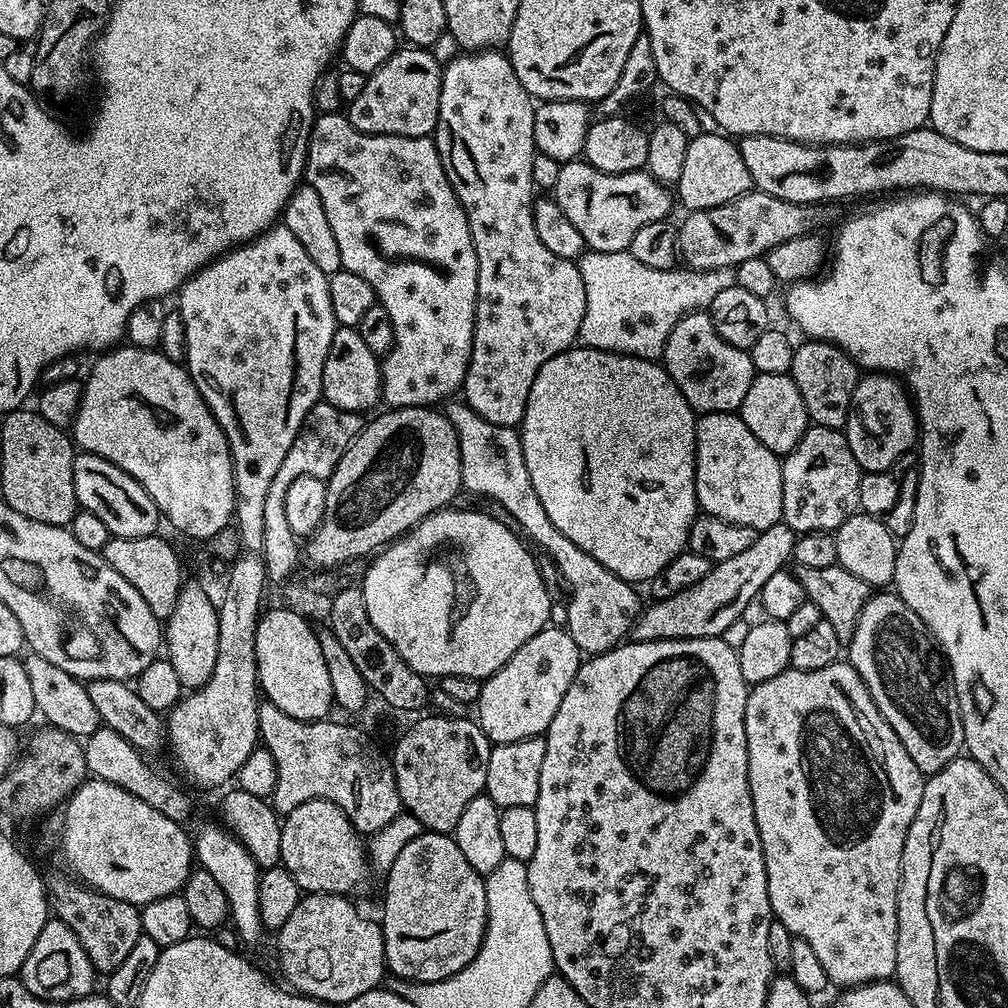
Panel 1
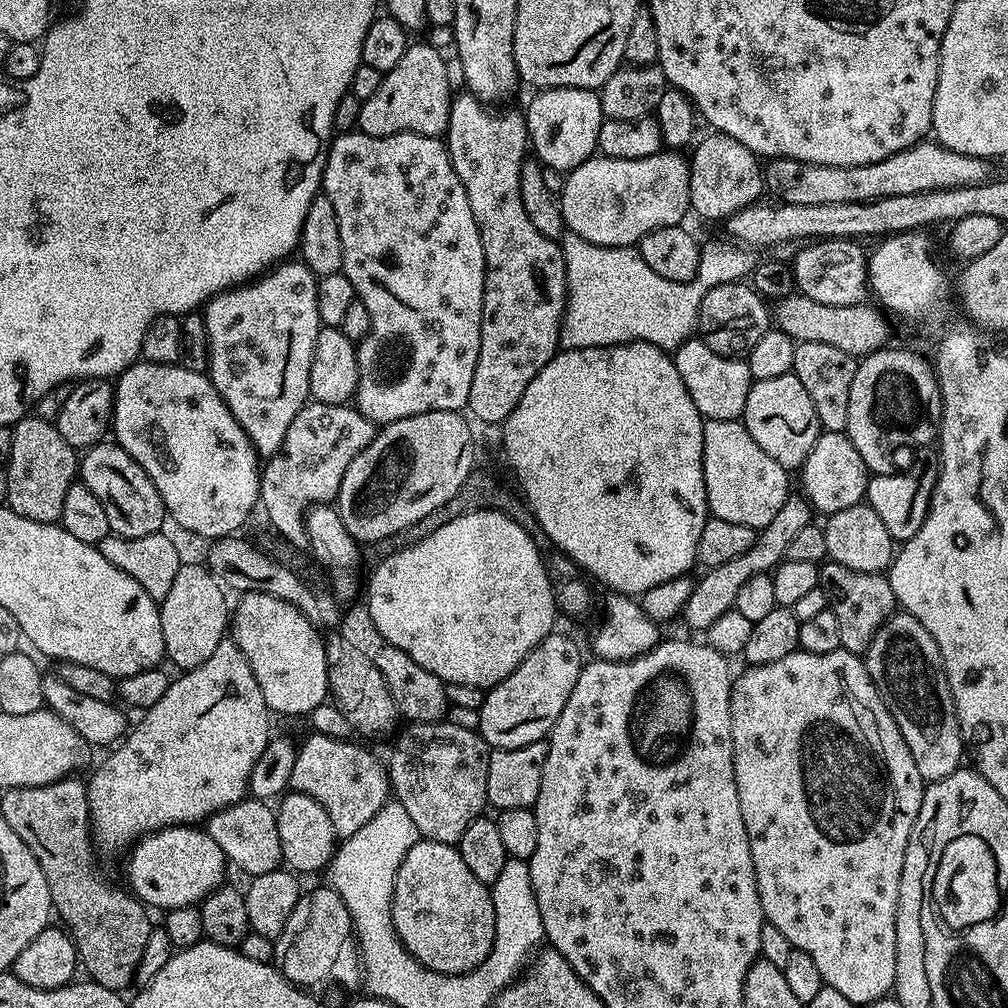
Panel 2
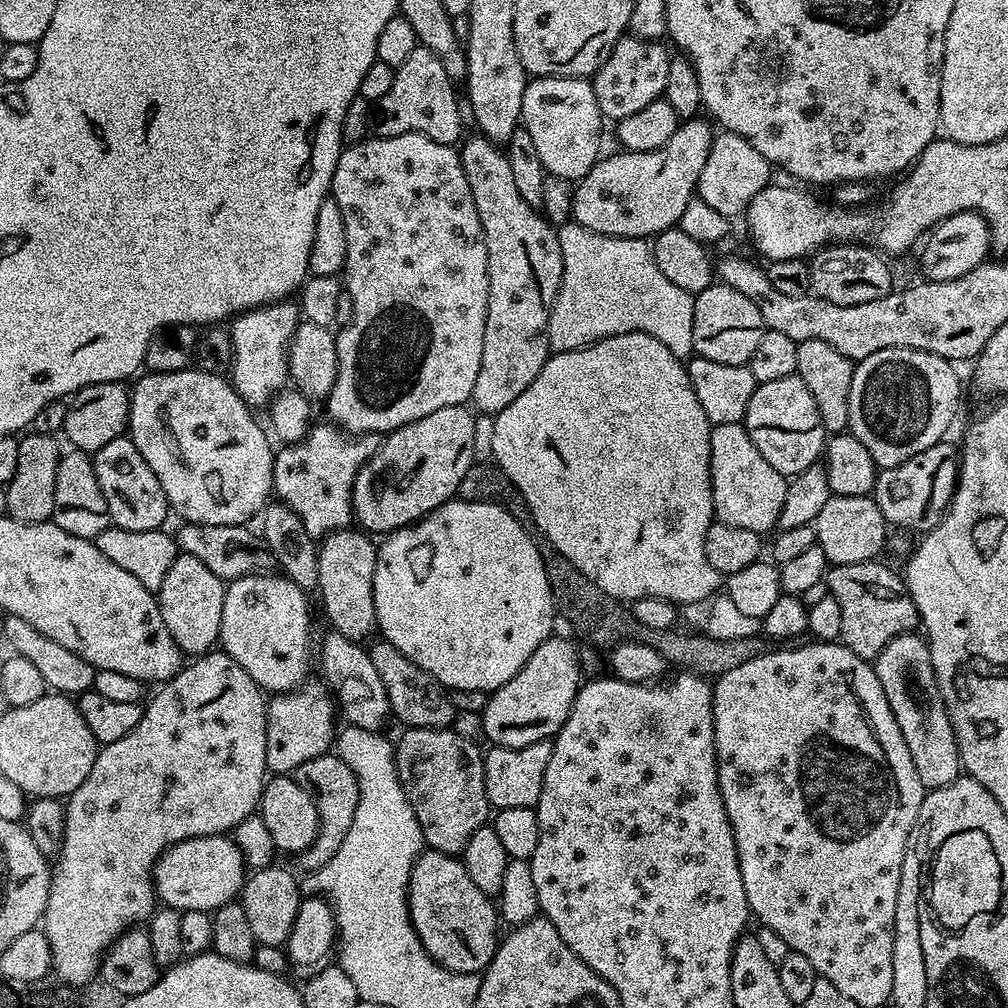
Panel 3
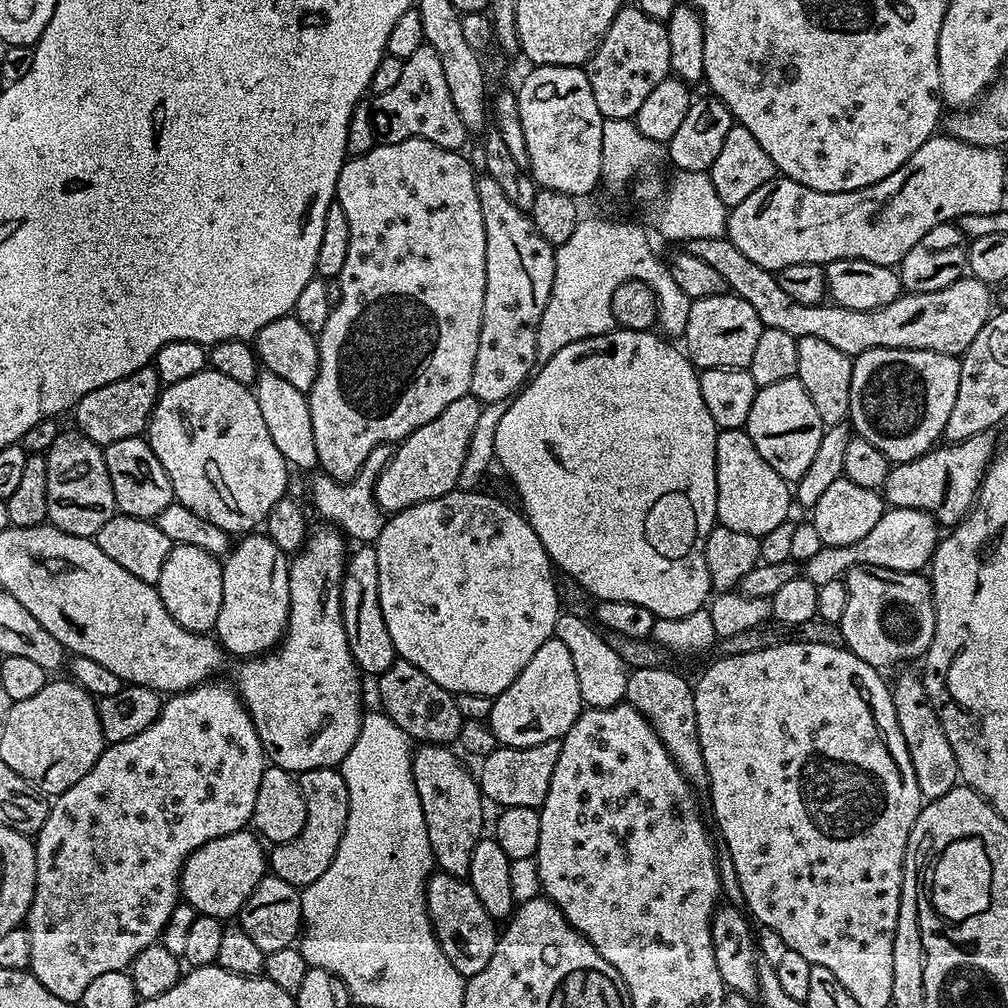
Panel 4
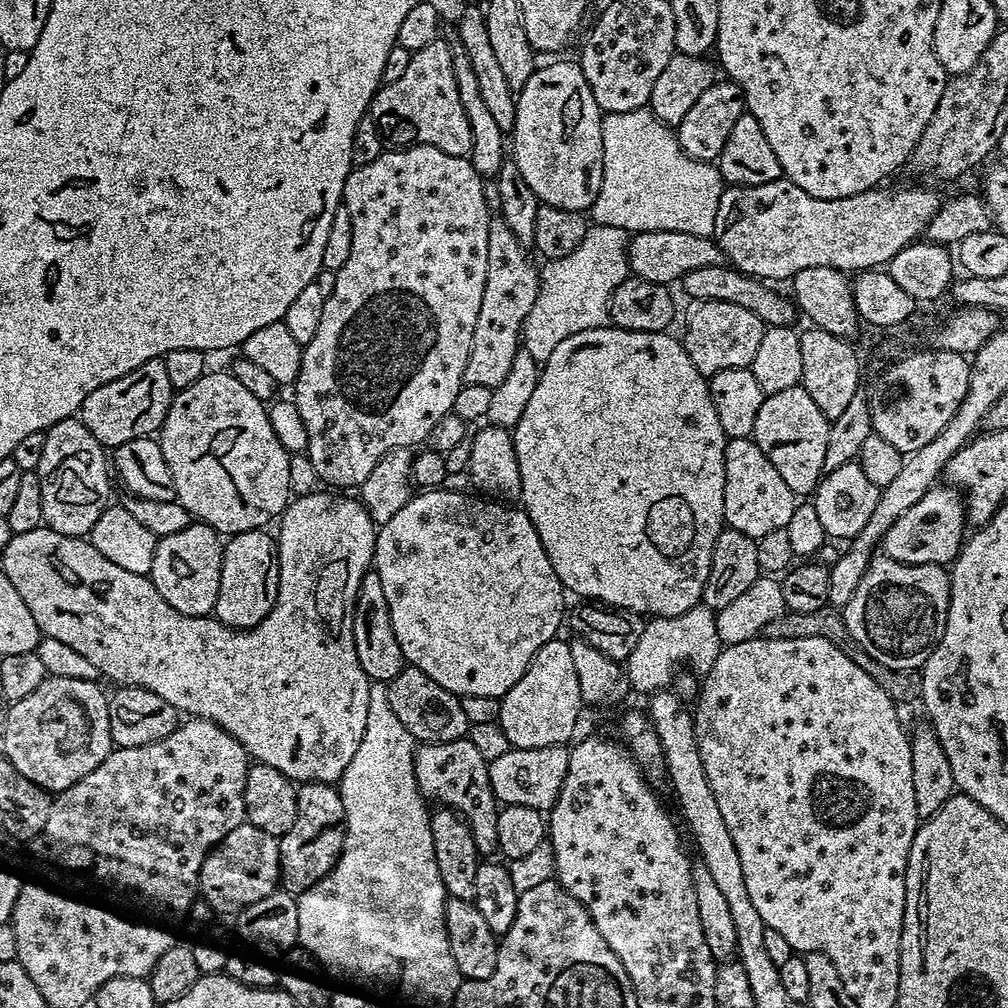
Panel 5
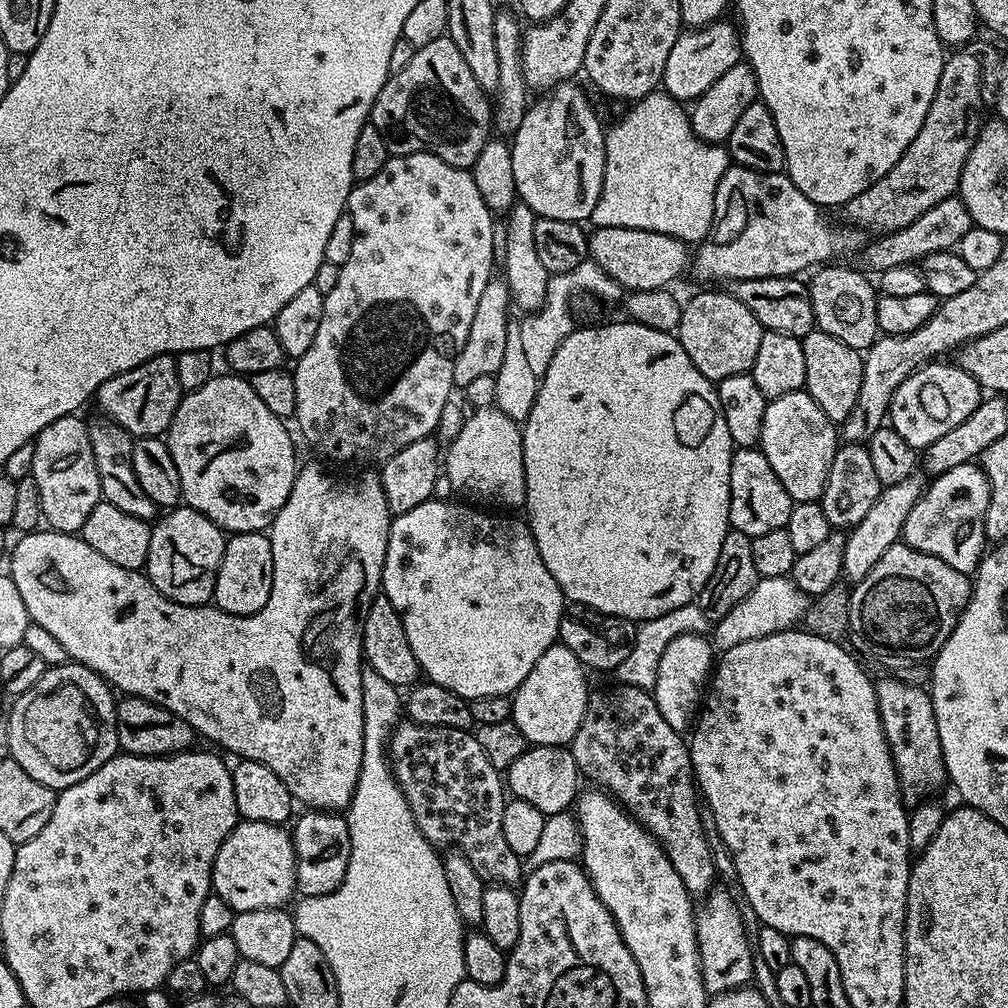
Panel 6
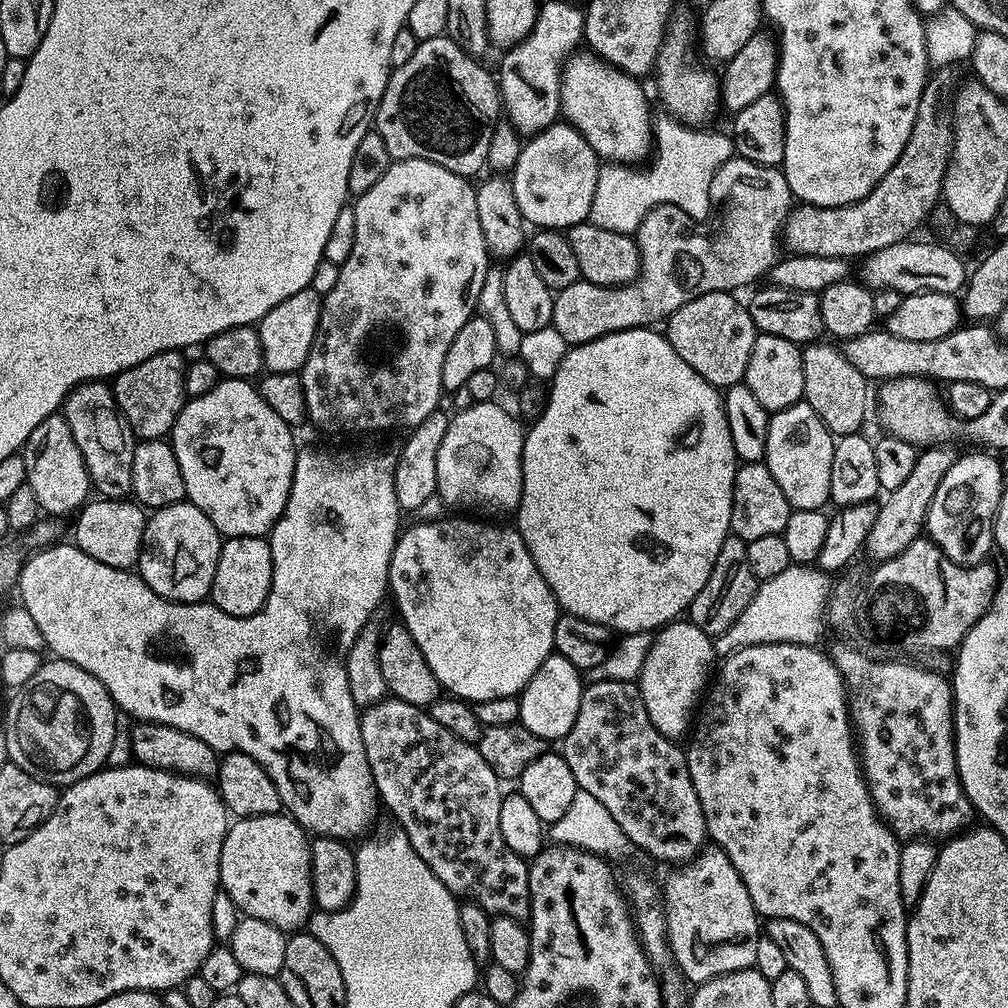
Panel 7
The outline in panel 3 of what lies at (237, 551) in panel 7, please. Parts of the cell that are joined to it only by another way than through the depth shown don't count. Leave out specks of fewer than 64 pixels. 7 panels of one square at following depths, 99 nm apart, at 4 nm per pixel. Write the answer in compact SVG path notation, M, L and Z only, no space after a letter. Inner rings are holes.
M283 574L263 576L243 576L227 581L222 602L222 626L220 627L219 647L254 682L268 694L293 691L309 679L308 667L314 664L314 638L312 642L312 618L308 614L309 597L294 581Z

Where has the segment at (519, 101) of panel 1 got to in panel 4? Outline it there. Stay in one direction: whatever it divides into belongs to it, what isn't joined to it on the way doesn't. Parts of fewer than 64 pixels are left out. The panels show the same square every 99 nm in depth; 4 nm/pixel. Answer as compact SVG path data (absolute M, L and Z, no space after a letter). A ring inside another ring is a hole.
M481 175L476 189L486 230L486 298L482 302L482 334L478 334L478 354L474 354L474 374L470 374L468 390L481 405L486 405L515 396L537 367L538 322L554 286L556 248L534 230L531 215L514 206L494 178Z

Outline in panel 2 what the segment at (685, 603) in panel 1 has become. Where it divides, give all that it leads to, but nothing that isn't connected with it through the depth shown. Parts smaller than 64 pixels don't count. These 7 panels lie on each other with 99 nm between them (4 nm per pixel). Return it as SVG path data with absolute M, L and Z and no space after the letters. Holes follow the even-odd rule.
M792 494L786 502L782 502L782 510L770 521L770 526L759 529L756 534L754 546L746 550L734 562L726 562L726 566L707 569L701 580L697 579L692 585L692 593L686 602L682 613L682 620L685 620L692 628L707 630L722 614L735 609L735 598L738 597L738 590L754 578L755 575L771 573L776 565L786 557L786 546L797 536L798 530L803 530L806 525L813 523L814 513L811 504L799 495ZM797 496L797 497L796 497Z

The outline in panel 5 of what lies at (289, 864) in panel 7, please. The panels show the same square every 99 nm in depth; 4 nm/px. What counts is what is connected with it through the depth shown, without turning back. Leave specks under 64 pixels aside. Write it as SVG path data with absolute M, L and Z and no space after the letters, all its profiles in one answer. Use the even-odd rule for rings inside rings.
M247 822L239 824L217 848L209 852L200 871L199 895L212 907L213 913L235 914L240 909L266 898L266 894L277 891L280 884L280 842L266 830Z

